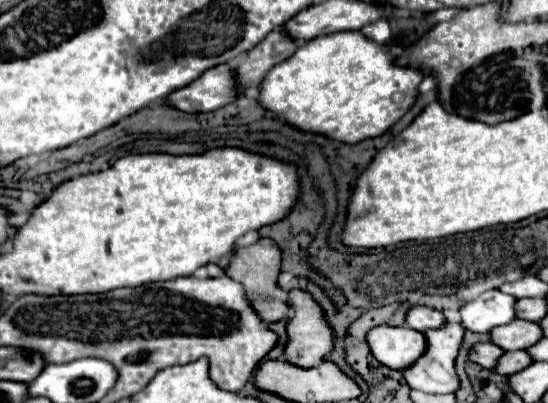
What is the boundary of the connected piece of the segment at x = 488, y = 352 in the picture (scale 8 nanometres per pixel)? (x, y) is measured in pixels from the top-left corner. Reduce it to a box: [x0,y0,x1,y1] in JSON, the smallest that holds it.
[468,342,502,368]

